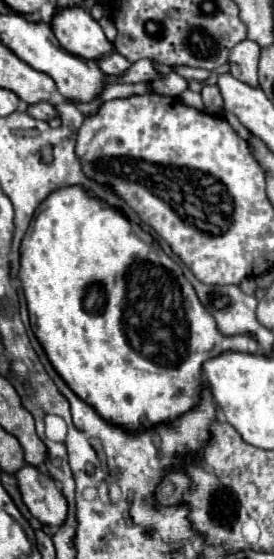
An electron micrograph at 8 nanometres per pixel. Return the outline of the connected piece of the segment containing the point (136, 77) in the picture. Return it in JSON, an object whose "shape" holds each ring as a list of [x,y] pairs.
{"shape":[[[140,59],[138,63],[132,63],[132,67],[118,79],[118,77],[112,77],[108,75],[108,83],[140,83],[140,81],[146,81],[146,83],[152,83],[154,79],[162,77],[162,73],[154,67],[154,63],[150,59]]]}

